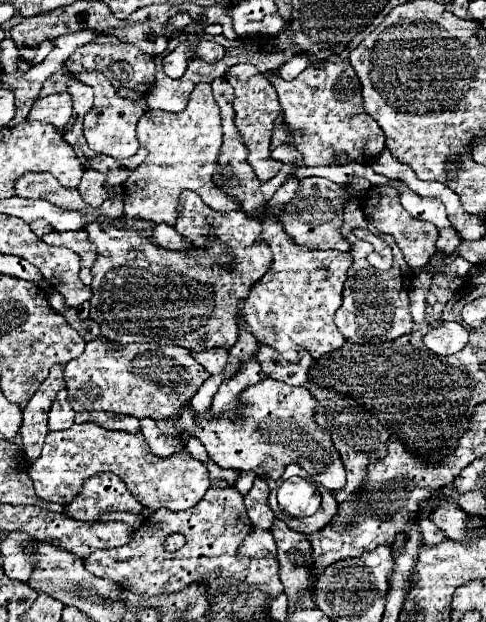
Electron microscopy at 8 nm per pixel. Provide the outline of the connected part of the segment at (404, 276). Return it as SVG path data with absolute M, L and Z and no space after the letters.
M348 203L344 209L344 225L340 227L340 231L344 233L344 237L352 243L352 257L354 257L354 265L348 269L348 279L344 285L344 301L342 307L336 311L336 327L342 333L342 337L346 341L352 343L386 343L386 341L394 341L406 333L412 331L412 319L408 313L408 291L412 287L412 277L410 277L410 269L400 253L400 249L396 247L392 235L382 235L380 231L376 231L374 227L370 229L372 233L380 235L382 239L386 239L386 243L392 247L394 251L394 265L388 271L376 271L368 265L366 261L366 247L370 243L360 241L358 237L354 237L354 229L356 227L372 227L370 221L364 217L364 213L358 209L356 203Z

